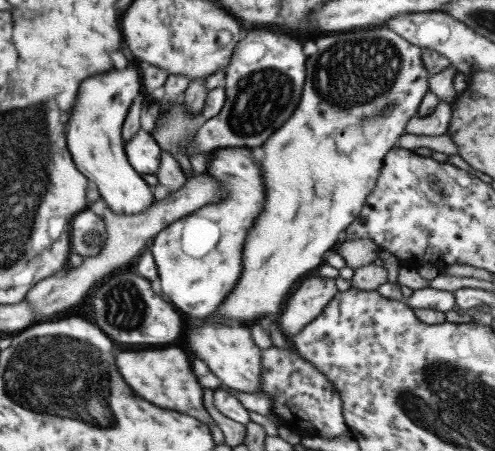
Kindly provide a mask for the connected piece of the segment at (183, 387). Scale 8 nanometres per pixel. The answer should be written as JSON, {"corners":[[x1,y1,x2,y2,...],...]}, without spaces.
{"corners":[[146,350,146,352,122,352,116,356,116,364,128,386,142,396,144,400,160,406,170,408,176,412,184,412,194,416,208,426,215,424,204,407,202,392,204,388,198,384,196,376,190,370,190,362,182,350]]}

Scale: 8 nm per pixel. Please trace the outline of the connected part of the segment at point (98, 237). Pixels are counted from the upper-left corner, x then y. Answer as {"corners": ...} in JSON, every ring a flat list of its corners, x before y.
{"corners":[[89,208,74,215,72,222,72,248,82,257,94,256,105,246,107,226,101,216]]}

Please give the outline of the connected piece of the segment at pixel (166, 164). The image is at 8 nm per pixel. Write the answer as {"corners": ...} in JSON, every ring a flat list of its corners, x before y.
{"corners":[[161,149,160,168,155,174,159,184,153,188,156,202,167,198,171,193,177,192,183,183,183,176,178,159,170,151]]}

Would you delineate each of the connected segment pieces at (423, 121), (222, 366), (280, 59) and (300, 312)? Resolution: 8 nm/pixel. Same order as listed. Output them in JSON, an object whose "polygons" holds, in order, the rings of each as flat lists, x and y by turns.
{"polygons":[[[441,100,432,114,424,118,417,115,410,118,410,121,404,127,404,133,426,136,444,135,448,130,452,116,452,102]],[[202,324,200,328,194,328,190,332,188,342,190,342,192,352,210,366,210,370,220,379,221,384,238,392,252,394,252,392,260,392,262,390,262,365,261,350,254,344,254,340,250,336,252,336,250,334,250,326,244,328,240,324]],[[254,30,236,44,224,71,224,106,216,116,201,122,192,138,194,142,188,146,188,156,218,148,263,145,292,116,300,102,306,80,306,56,300,42,274,32]],[[318,275,304,278,288,298,278,320,279,328,287,339,296,336,306,324,316,319,338,291,334,278,320,278]]]}

